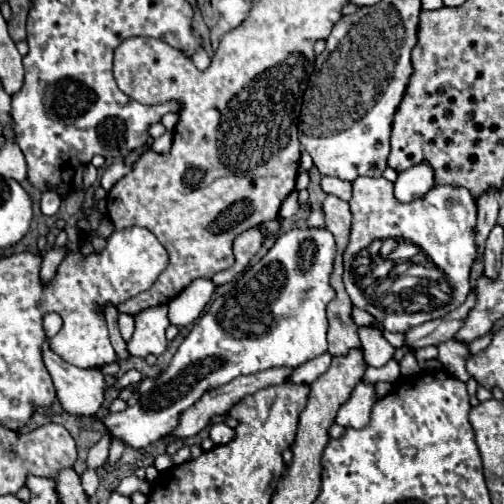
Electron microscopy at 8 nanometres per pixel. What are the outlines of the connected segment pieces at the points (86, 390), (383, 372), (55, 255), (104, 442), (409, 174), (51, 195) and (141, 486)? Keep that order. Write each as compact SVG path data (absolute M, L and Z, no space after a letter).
M47 344L41 346L43 364L51 374L61 406L69 414L95 416L105 394L105 378L101 370L85 370L61 360Z
M389 360L385 366L381 368L367 368L363 382L367 384L375 384L375 382L395 382L399 378L399 364L395 360Z
M49 248L43 252L43 264L41 264L41 282L43 284L49 284L53 280L57 266L61 264L63 258L65 258L65 248L61 248L61 250Z
M105 434L105 436L89 450L89 454L87 454L87 468L97 470L97 468L101 468L101 466L105 464L107 452L109 452L109 444L111 444L111 438L109 438L109 434Z
M419 162L403 170L395 182L395 198L401 202L411 202L427 194L435 184L435 172L429 162Z
M51 190L43 192L43 198L41 198L41 210L43 210L43 214L53 216L59 210L59 204L61 204L61 198L55 192L51 192Z
M127 476L127 478L123 478L121 482L119 482L119 486L115 488L115 492L117 494L123 494L123 496L131 496L133 492L143 492L143 494L149 494L149 490L151 490L151 482L147 482L147 480L139 480L137 476Z

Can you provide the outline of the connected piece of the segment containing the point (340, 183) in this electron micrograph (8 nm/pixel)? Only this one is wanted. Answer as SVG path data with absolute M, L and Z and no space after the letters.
M329 176L321 178L321 188L325 194L333 194L345 202L351 198L351 184L339 178L329 178Z

